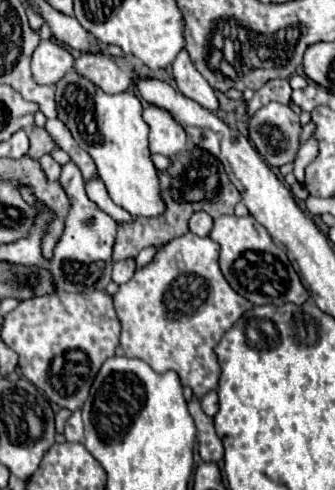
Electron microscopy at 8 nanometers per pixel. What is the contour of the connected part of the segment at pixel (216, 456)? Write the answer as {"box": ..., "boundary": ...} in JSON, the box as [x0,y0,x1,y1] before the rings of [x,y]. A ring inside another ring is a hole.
{"box":[188,398,224,462],"boundary":[[[192,398],[192,402],[188,404],[188,410],[190,410],[190,416],[194,418],[196,422],[196,430],[198,430],[198,454],[204,462],[220,462],[222,460],[222,454],[224,454],[224,448],[222,448],[222,442],[220,438],[216,436],[214,432],[214,422],[210,416],[204,414],[200,402],[196,398]]]}

